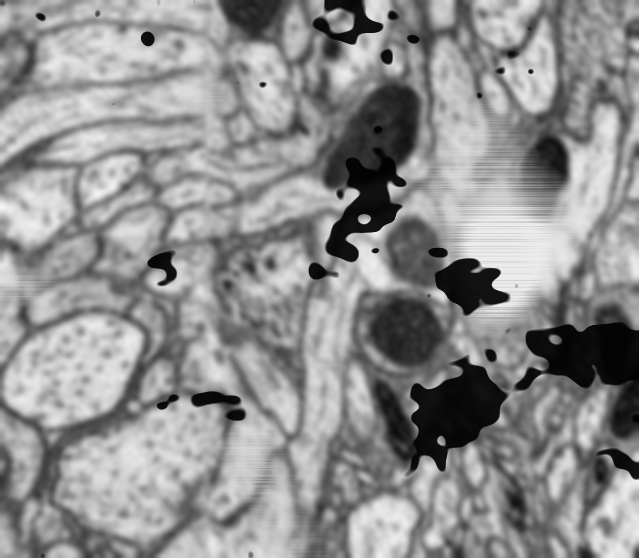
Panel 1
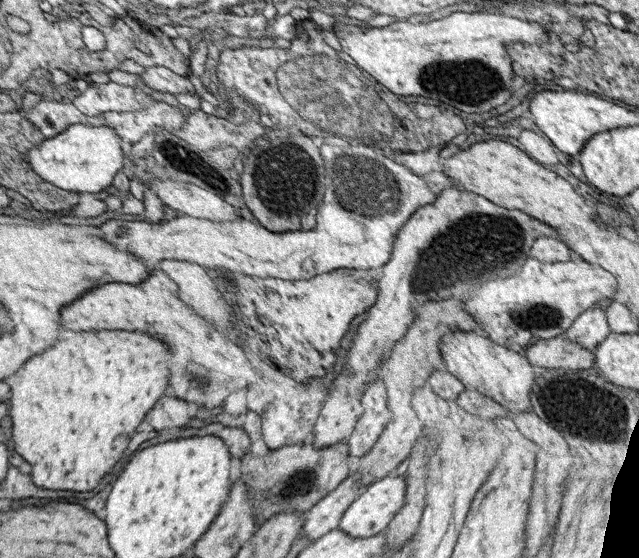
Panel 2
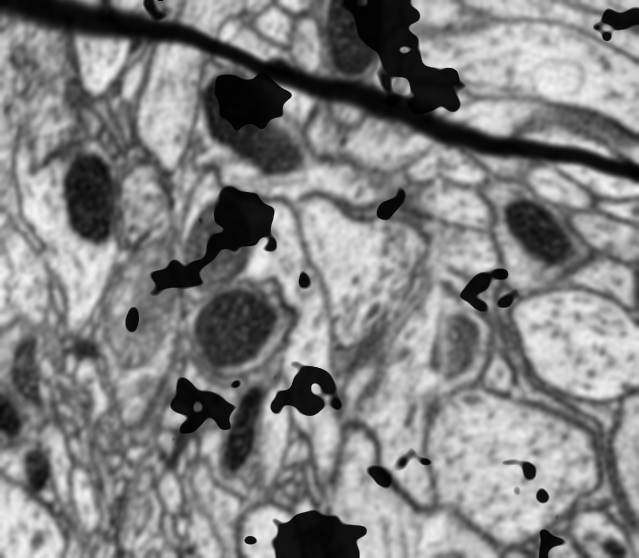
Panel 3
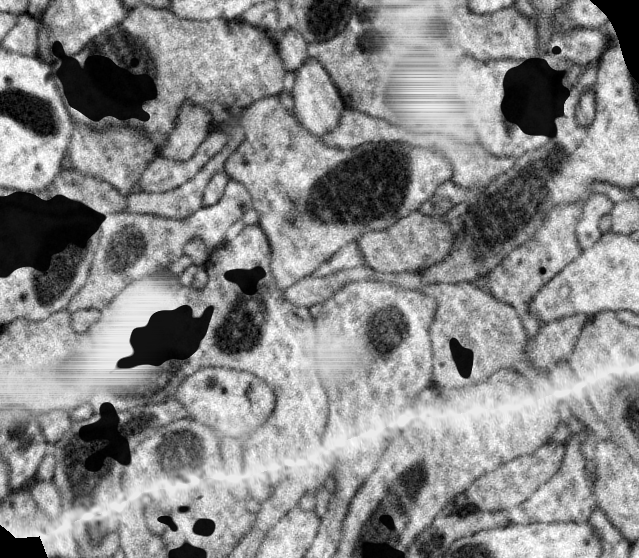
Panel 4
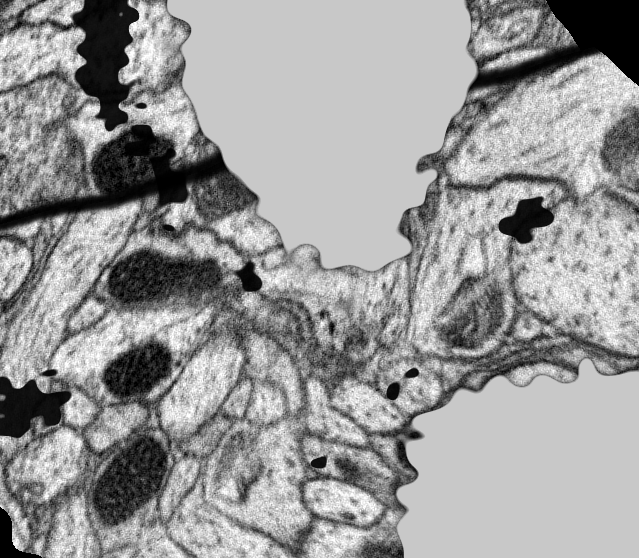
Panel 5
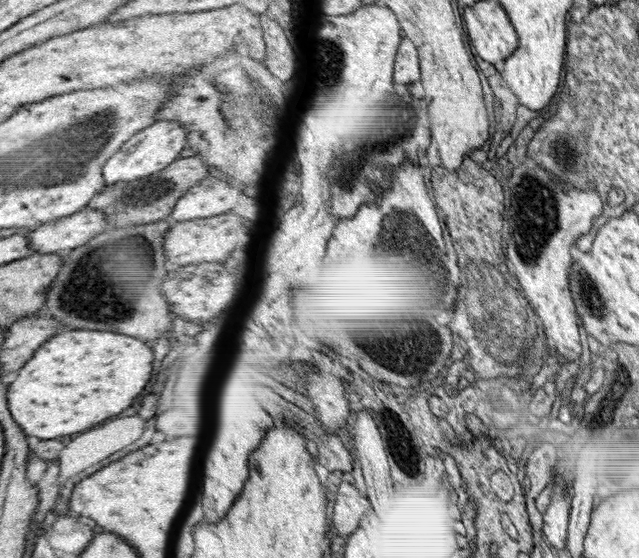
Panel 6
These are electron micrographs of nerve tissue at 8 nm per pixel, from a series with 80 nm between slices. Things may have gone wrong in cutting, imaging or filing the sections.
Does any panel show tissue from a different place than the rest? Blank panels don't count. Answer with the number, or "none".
4

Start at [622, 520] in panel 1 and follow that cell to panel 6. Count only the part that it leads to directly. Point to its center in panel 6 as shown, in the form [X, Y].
[633, 545]

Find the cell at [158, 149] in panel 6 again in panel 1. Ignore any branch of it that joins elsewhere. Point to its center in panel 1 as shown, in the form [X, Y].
[98, 181]

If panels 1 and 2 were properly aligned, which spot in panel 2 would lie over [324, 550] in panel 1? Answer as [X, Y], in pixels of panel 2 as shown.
[56, 211]

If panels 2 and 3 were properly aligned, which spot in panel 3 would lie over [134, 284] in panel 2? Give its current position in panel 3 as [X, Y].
[379, 443]

